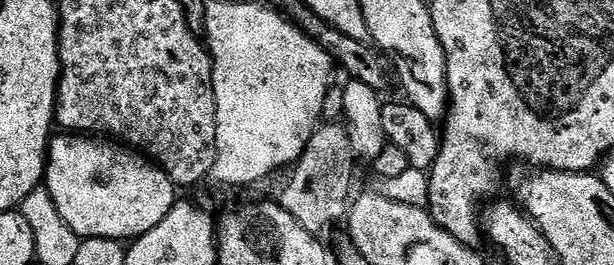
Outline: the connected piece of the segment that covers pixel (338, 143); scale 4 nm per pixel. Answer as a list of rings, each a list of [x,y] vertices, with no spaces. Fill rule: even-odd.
[[[321,125],[312,133],[312,138],[306,144],[306,148],[300,153],[300,159],[291,167],[292,179],[284,186],[284,191],[278,195],[280,205],[306,228],[306,232],[317,236],[323,235],[323,230],[328,230],[336,221],[345,217],[346,211],[350,206],[350,197],[348,193],[352,190],[352,162],[354,155],[352,145],[348,139],[348,131],[343,125],[324,126]]]

